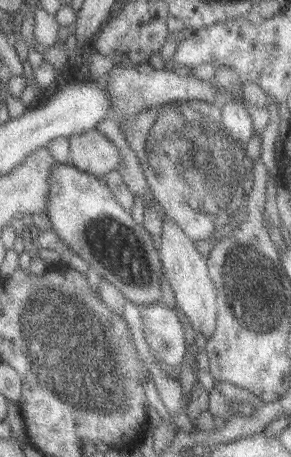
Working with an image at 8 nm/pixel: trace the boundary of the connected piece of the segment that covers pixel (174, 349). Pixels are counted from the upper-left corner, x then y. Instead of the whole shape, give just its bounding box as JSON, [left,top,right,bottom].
[138,302,185,368]

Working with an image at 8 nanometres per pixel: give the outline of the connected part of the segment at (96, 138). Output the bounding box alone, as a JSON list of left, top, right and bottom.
[68,129,119,179]

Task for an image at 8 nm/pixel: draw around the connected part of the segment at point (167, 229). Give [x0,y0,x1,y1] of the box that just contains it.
[156,216,216,339]

